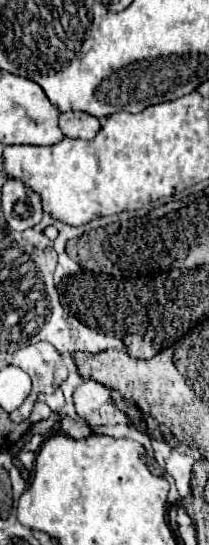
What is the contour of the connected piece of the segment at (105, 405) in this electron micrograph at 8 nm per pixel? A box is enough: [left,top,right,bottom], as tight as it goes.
[74,380,126,426]

